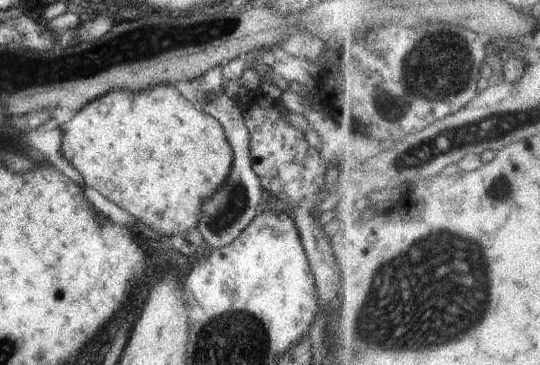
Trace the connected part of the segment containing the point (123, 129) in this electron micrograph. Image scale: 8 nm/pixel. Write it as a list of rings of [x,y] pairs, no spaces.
[[[156,85],[147,91],[139,91],[133,93],[125,89],[118,91],[109,91],[107,94],[88,102],[76,116],[68,122],[59,126],[62,132],[62,154],[75,170],[83,176],[83,184],[87,188],[97,190],[122,208],[127,210],[129,214],[133,214],[137,220],[141,220],[143,224],[147,224],[149,228],[157,230],[164,238],[172,236],[184,236],[190,230],[193,230],[201,220],[203,214],[203,203],[211,198],[217,190],[219,190],[229,173],[233,164],[233,149],[227,140],[222,124],[204,110],[198,110],[190,101],[186,100],[179,90],[173,85]]]

